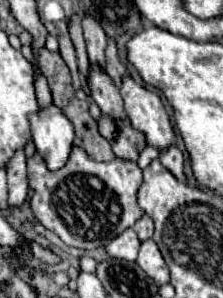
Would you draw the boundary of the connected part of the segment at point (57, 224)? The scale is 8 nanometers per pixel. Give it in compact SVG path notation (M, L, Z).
M73 146L71 156L59 172L51 172L45 160L35 152L27 158L27 178L33 196L29 198L29 208L47 230L55 232L67 246L81 250L95 250L107 246L119 232L131 228L143 210L137 204L137 190L143 182L141 168L133 160L111 160L97 162L83 152L83 148Z

